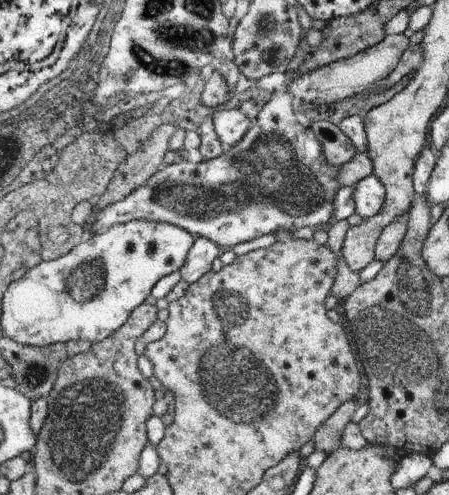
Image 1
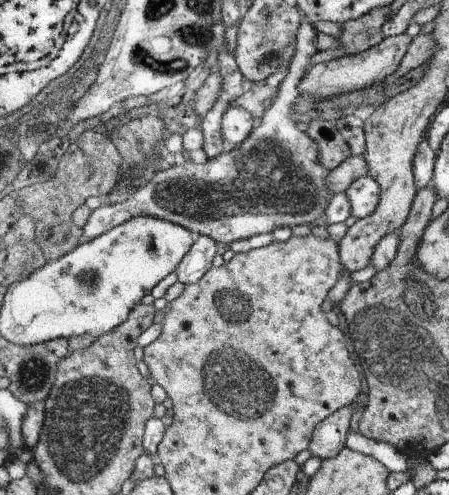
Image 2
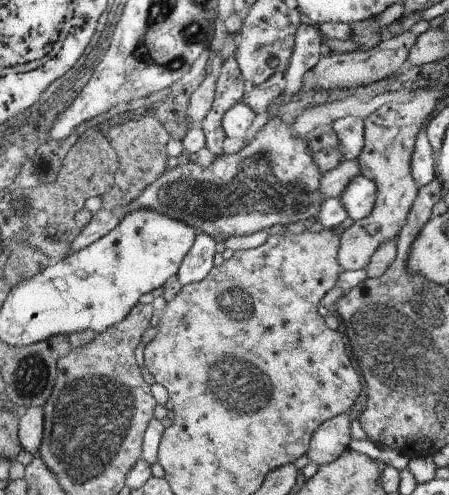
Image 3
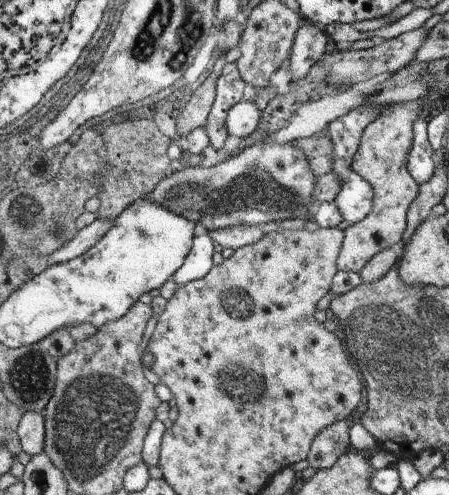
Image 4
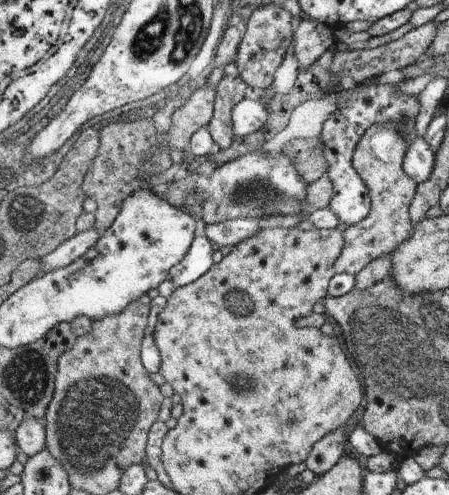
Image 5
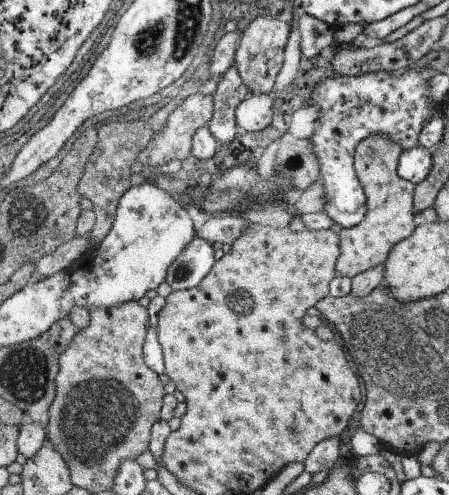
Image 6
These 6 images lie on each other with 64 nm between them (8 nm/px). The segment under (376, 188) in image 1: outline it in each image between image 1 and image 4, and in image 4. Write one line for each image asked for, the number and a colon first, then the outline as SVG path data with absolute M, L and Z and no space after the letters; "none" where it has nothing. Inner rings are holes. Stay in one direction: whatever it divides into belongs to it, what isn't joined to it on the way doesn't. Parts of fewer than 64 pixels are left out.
2: M357 178L347 190L345 196L351 206L351 216L363 220L371 216L379 202L379 184L373 178Z
3: M355 176L341 192L339 202L345 208L347 218L357 222L371 216L371 212L375 210L375 198L377 198L375 184L363 176Z
4: M365 96L363 100L363 108L355 108L355 112L347 112L345 116L341 118L335 118L333 122L327 124L327 136L331 138L331 144L333 144L333 152L331 152L331 158L333 158L333 170L337 176L339 176L339 192L337 196L333 198L333 204L335 208L339 210L341 214L341 220L349 222L349 224L359 224L365 216L371 216L371 208L375 206L375 194L373 194L373 188L371 184L367 184L363 178L359 178L359 174L353 172L353 156L359 148L359 142L361 142L361 134L363 134L363 128L369 128L371 122L375 122L385 110L391 110L393 104L387 104L387 100L379 100L379 96Z

